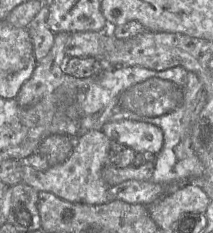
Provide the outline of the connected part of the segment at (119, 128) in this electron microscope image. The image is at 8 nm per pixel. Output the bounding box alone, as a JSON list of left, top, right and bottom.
[101,120,163,154]

